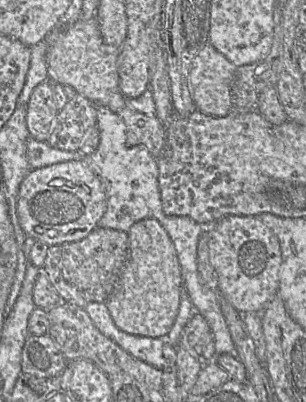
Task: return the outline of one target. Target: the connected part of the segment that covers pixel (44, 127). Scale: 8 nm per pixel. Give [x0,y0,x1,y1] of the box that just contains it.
[26,81,59,141]

